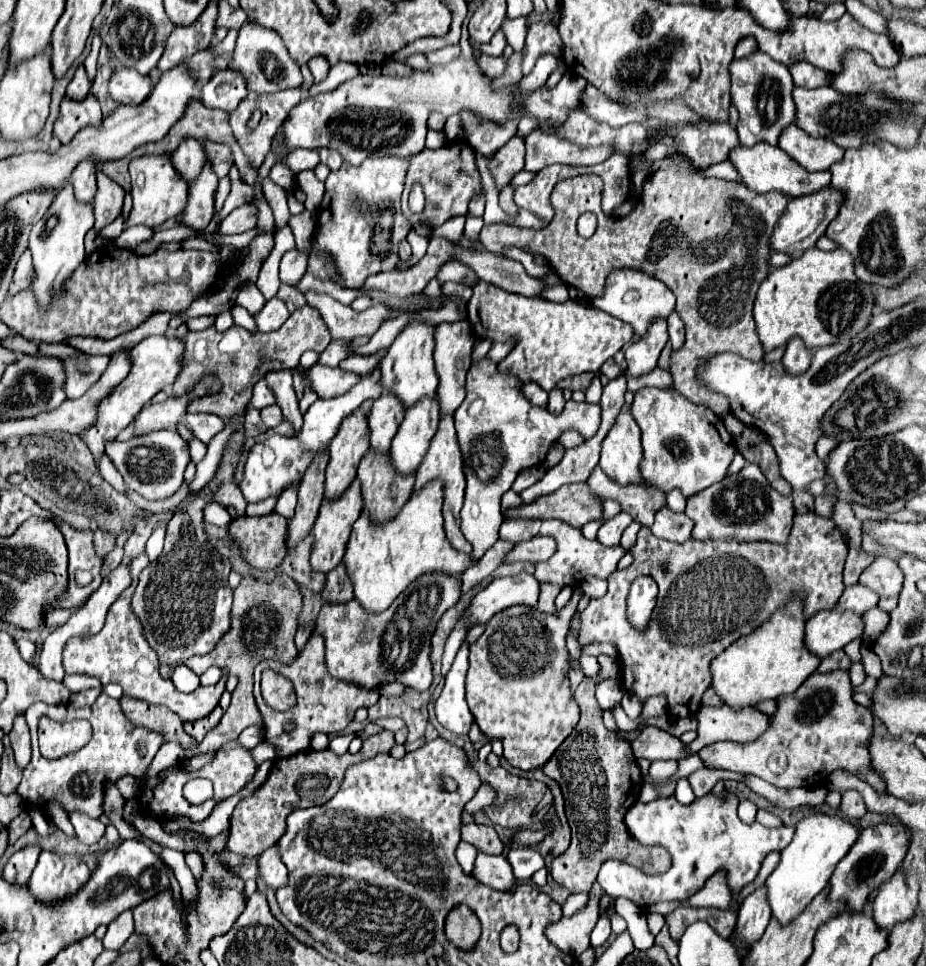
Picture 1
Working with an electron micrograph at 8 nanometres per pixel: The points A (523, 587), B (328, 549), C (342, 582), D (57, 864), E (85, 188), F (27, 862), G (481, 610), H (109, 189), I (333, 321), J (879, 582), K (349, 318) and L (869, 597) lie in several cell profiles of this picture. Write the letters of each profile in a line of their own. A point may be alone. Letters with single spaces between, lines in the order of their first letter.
A G
B
C
D
E
F
H
I K
J
L

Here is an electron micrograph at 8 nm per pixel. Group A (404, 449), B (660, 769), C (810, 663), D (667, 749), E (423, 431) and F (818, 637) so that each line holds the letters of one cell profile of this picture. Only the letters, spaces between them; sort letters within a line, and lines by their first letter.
A E
B
C
D
F

